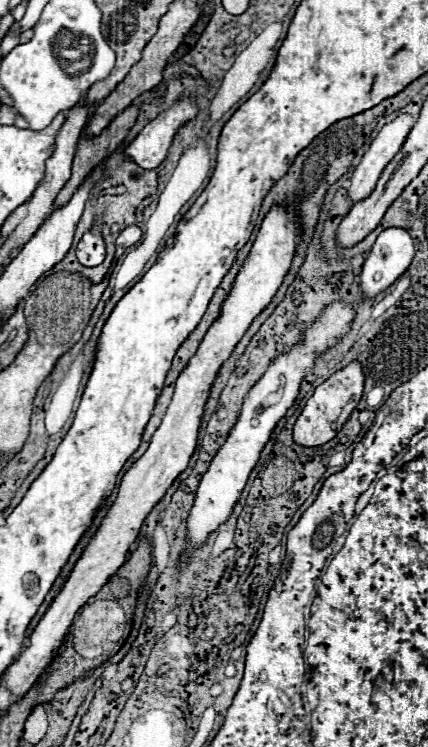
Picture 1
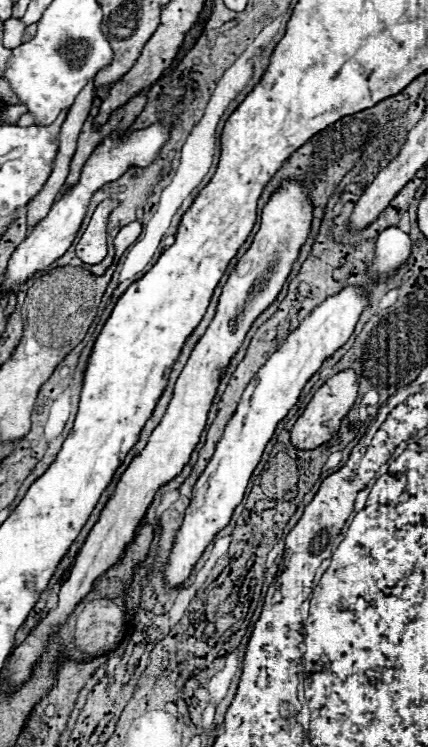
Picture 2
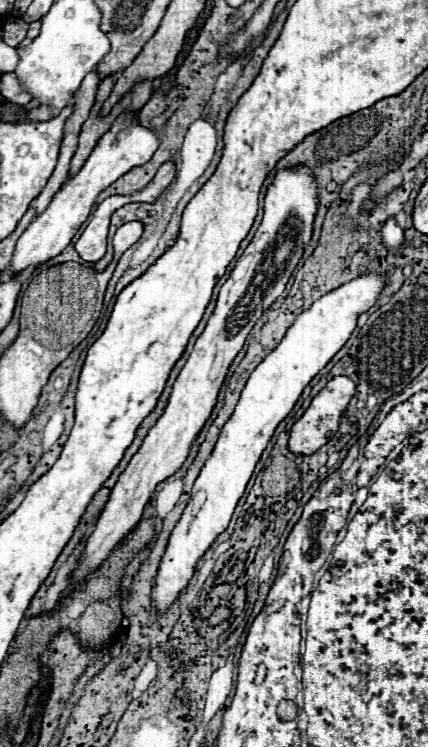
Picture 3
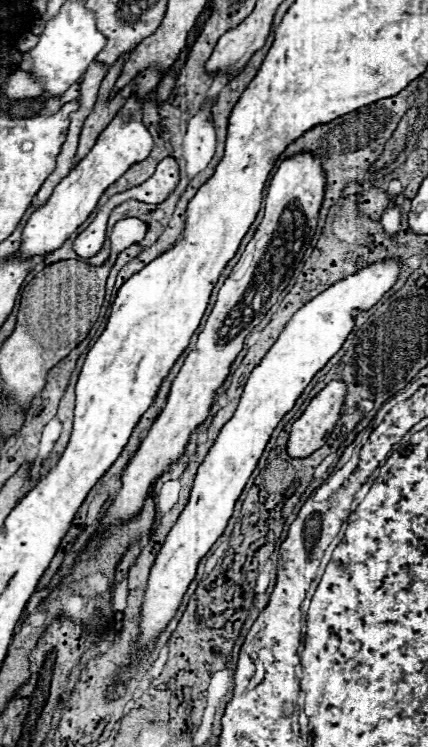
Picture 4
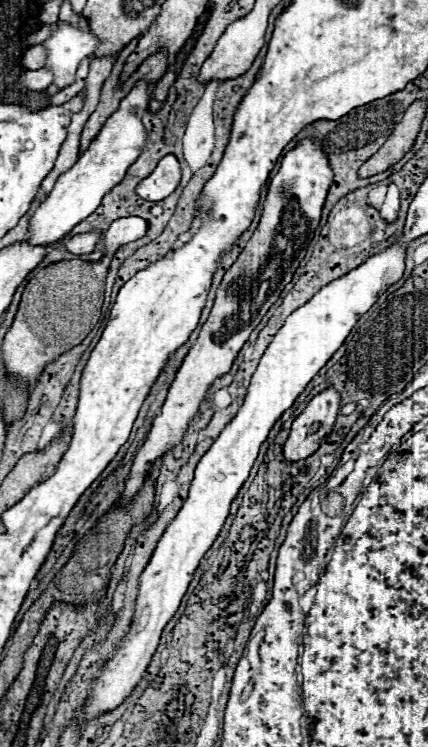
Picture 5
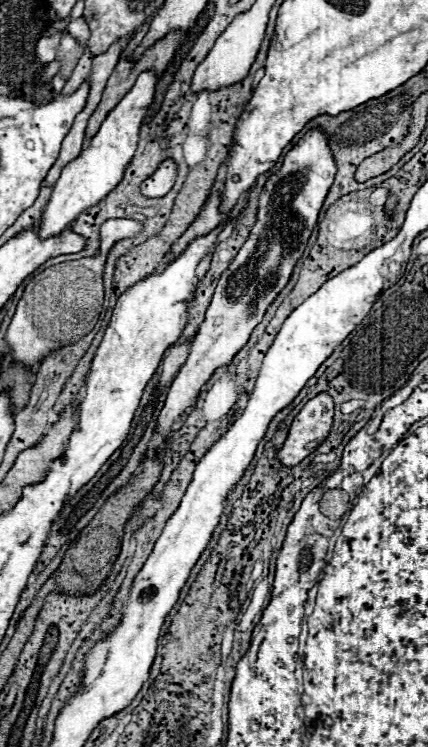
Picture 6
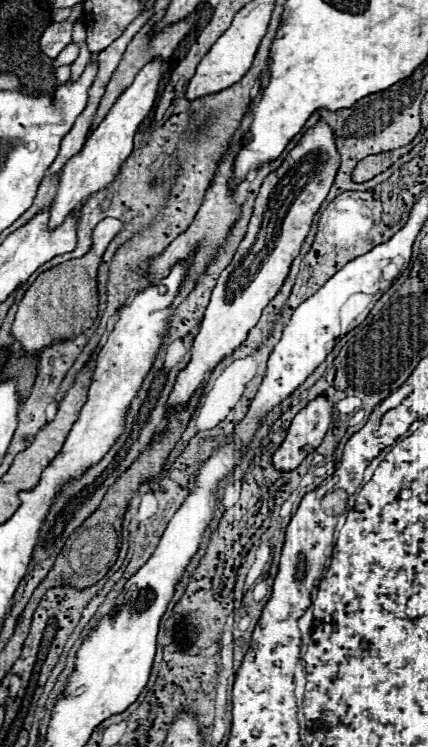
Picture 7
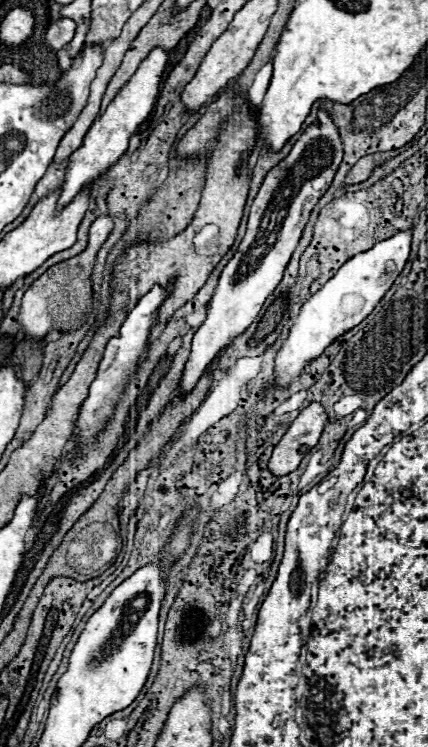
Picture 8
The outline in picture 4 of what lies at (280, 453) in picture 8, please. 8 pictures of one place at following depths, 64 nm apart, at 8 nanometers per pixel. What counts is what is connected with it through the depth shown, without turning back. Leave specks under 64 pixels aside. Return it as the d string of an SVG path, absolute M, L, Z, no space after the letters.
M332 380L318 396L312 398L304 414L292 424L286 452L290 458L306 458L324 446L344 406L346 384Z

